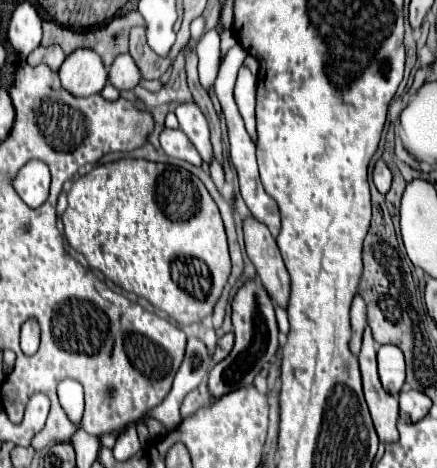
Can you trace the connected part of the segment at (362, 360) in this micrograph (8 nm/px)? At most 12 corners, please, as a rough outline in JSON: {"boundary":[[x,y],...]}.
{"boundary":[[364,329],[358,355],[364,399],[382,443],[398,437],[398,399],[378,379],[376,347]]}

